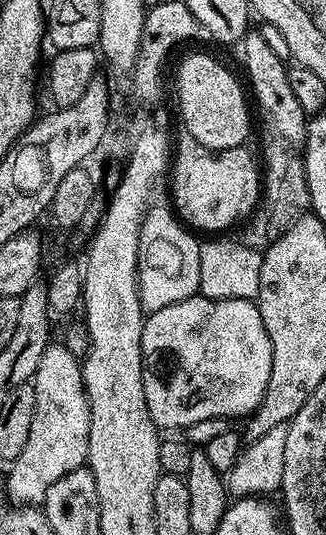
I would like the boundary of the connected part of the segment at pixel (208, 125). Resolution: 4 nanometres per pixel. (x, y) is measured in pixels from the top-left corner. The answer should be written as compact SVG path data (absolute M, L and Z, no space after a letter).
M188 55L178 66L178 110L186 125L183 126L185 133L200 140L200 144L209 150L227 150L247 145L251 103L244 86L243 90L237 76L212 55Z

